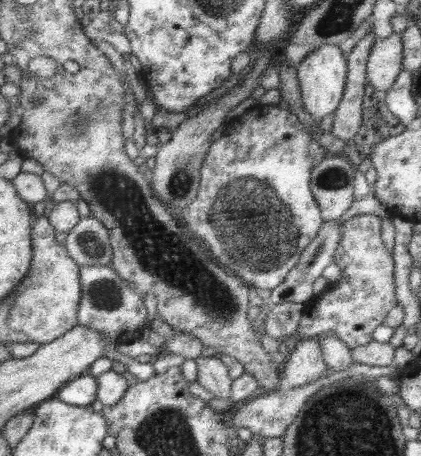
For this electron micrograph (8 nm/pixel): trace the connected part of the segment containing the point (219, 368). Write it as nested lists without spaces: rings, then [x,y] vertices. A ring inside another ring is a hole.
[[[204,357],[197,359],[198,382],[216,398],[230,399],[233,380],[230,378],[228,366],[219,357]]]

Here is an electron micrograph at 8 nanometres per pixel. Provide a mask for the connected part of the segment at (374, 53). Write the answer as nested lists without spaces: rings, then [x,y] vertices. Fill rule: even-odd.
[[[392,32],[388,38],[374,40],[367,62],[367,82],[376,90],[390,90],[403,69],[401,34]]]

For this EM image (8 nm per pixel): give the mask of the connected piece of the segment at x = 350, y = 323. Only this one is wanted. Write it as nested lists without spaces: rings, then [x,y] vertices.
[[[372,214],[354,216],[342,226],[342,238],[334,252],[334,263],[342,270],[342,280],[305,303],[297,332],[304,339],[337,335],[351,350],[372,342],[374,329],[384,322],[386,314],[399,302],[396,298],[394,257],[384,247],[381,218]]]

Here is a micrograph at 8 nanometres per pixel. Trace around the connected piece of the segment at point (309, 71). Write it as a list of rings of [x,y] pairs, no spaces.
[[[322,44],[314,52],[310,52],[296,67],[302,94],[302,106],[310,116],[316,120],[322,120],[324,116],[332,114],[340,104],[346,88],[346,76],[348,72],[347,56],[336,44]]]

